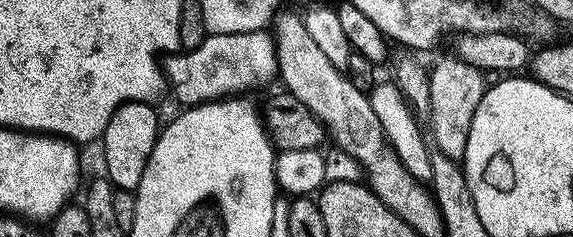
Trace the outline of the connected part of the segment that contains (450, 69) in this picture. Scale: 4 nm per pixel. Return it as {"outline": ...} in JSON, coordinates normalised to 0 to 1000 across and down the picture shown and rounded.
{"outline":[[[798,232],[775,245],[759,291],[749,295],[749,312],[752,460],[747,481],[747,561],[750,578],[757,574],[756,624],[773,641],[782,671],[801,688],[812,684],[817,586],[824,570],[824,502],[831,502],[831,468],[838,468],[838,435],[845,435],[848,414],[850,312],[810,266]]]}

